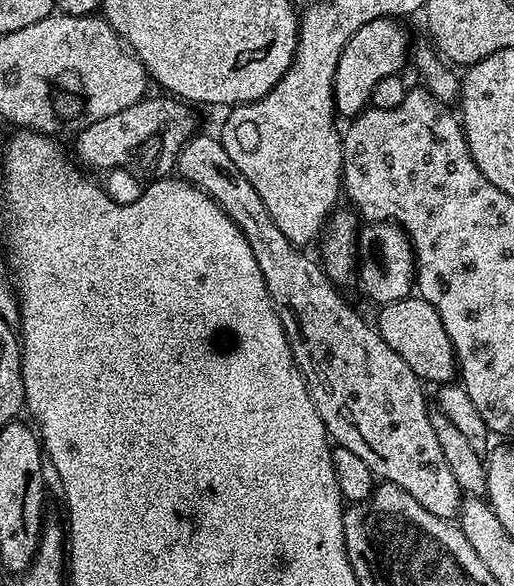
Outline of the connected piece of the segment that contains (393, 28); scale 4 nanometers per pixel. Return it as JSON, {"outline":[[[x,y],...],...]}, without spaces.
{"outline":[[[393,18],[372,20],[364,24],[347,42],[341,52],[339,66],[333,79],[333,103],[336,111],[346,118],[358,116],[372,101],[375,86],[388,76],[396,76],[402,71],[405,60],[410,59],[409,36],[405,33],[404,23]]]}

